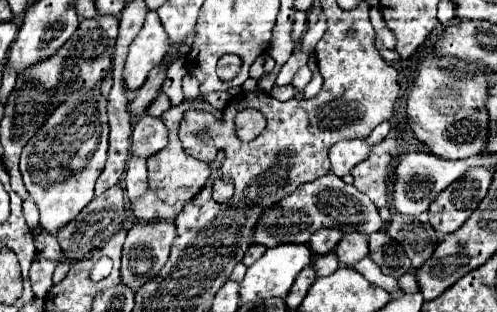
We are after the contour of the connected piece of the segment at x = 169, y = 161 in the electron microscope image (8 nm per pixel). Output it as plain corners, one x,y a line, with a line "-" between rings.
194,98
194,100
184,100
178,106
172,106
170,110
166,110
160,116
164,120
168,132
170,132
170,142
164,150
152,154
148,158
148,192
142,194
138,200
128,204
128,210
138,220
146,220
146,222
148,220
170,220
172,222
180,214
184,204
202,190
202,186
206,184
206,180
210,176
210,170
212,170
210,164
188,156
182,150
182,144
180,144
180,138
178,138
178,120
182,120
184,110
188,110
188,108
204,108
206,110
206,108
212,108
212,106
202,98

